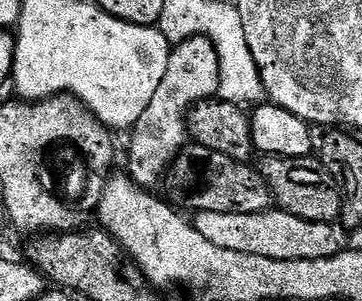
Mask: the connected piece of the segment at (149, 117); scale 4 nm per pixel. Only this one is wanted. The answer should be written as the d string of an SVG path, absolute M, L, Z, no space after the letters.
M187 38L172 49L165 78L153 92L149 108L141 112L141 120L130 131L131 147L127 150L126 173L142 188L153 188L164 181L180 150L188 145L187 113L198 102L216 97L219 86L219 58L207 38Z

